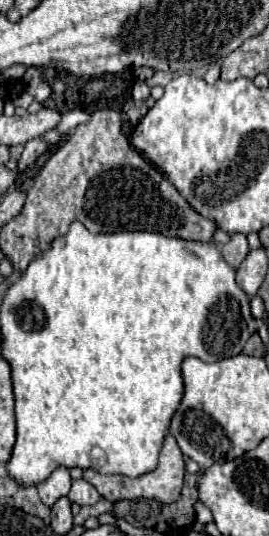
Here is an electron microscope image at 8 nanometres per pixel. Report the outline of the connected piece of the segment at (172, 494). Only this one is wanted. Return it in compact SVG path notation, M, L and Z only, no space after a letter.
M171 434L165 436L163 448L159 452L159 466L153 472L147 472L143 476L137 478L129 478L129 476L105 476L99 474L91 468L83 470L83 478L87 482L91 482L95 486L95 490L109 502L119 502L119 500L137 500L137 498L153 498L159 502L175 502L179 500L181 494L181 486L183 486L183 476L185 476L185 464L183 464L183 454L175 442L175 438Z

